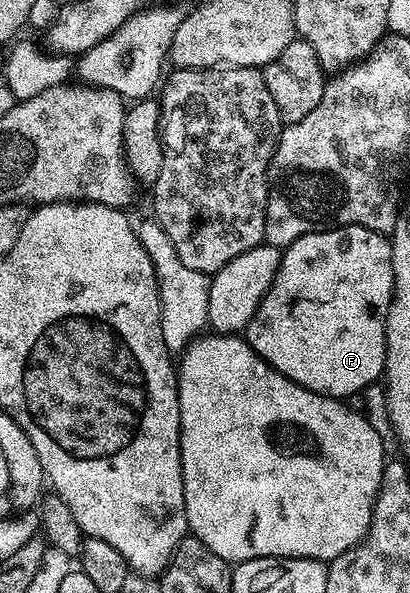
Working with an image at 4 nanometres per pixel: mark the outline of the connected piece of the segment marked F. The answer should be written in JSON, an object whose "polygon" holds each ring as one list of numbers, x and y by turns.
{"polygon":[[342,225,339,229,323,229,321,233,307,233,294,243,290,243,280,254,280,266,254,315,242,336,249,347,262,358,267,365,274,367,283,377,306,387,323,397,346,399,355,393,363,393,368,385,375,385,383,378,384,360,386,359,386,319,392,302,394,271,392,270,392,242,385,234,375,233,361,225]]}

